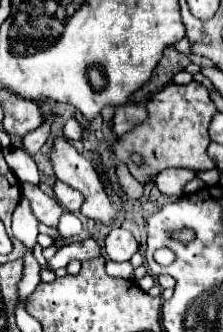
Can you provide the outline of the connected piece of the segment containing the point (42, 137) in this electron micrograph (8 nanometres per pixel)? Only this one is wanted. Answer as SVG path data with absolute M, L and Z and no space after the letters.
M53 114L45 124L41 124L37 130L29 132L27 136L23 136L23 146L25 146L25 152L27 152L29 156L37 154L39 148L47 142L47 138L49 138L49 130L51 130L51 122L53 122L53 120L55 120L55 114Z

